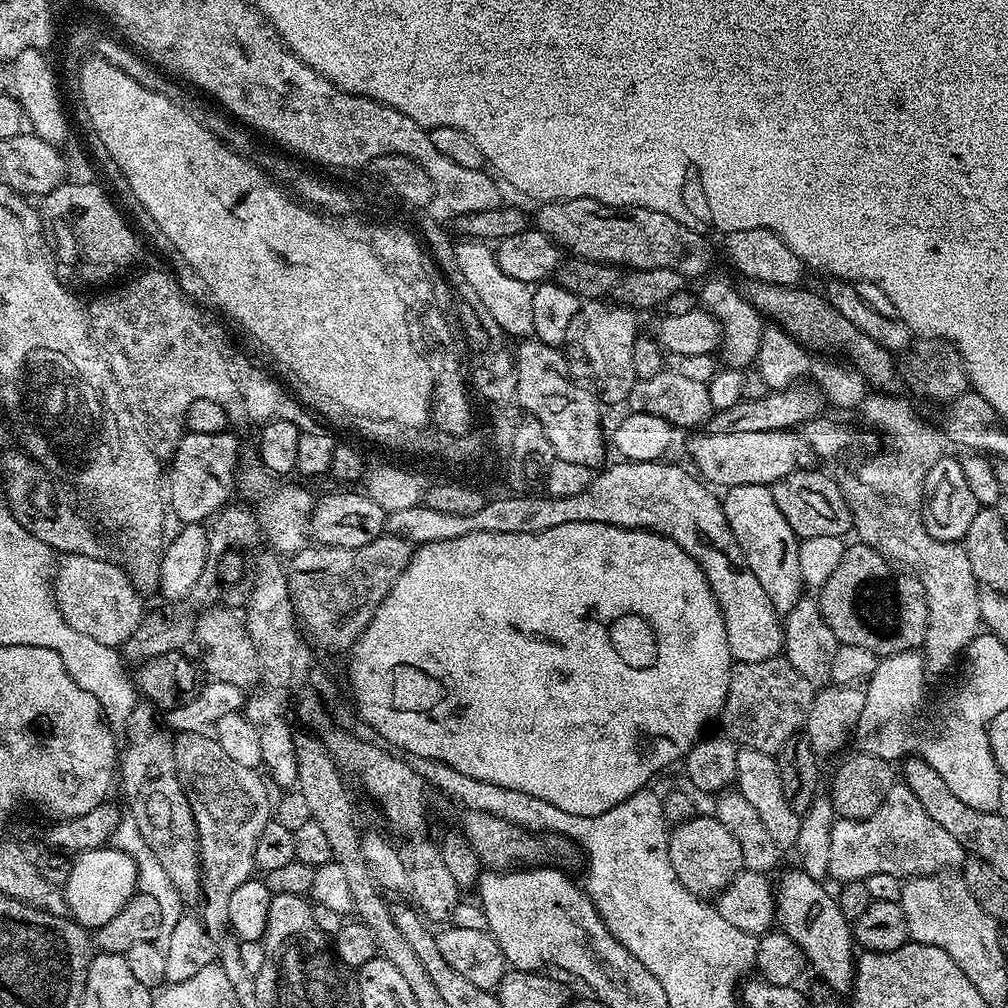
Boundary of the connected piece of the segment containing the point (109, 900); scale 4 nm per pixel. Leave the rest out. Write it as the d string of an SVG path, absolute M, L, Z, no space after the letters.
M111 846L86 850L72 860L70 878L66 878L62 887L71 919L83 928L95 930L106 926L106 922L136 895L136 863L130 854Z

